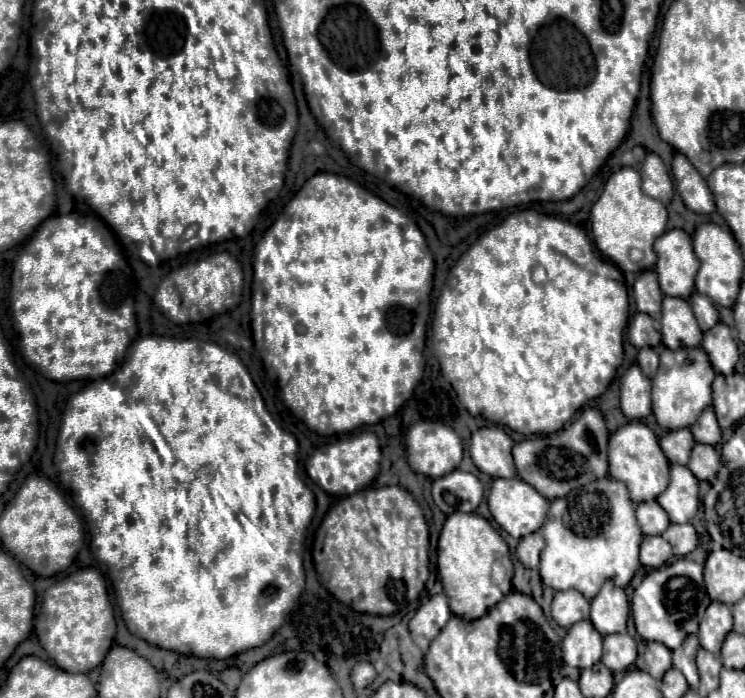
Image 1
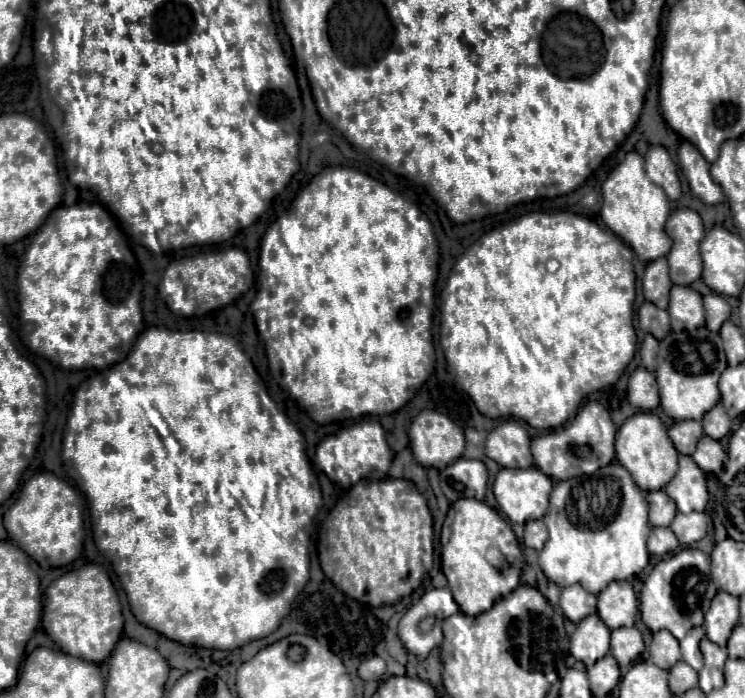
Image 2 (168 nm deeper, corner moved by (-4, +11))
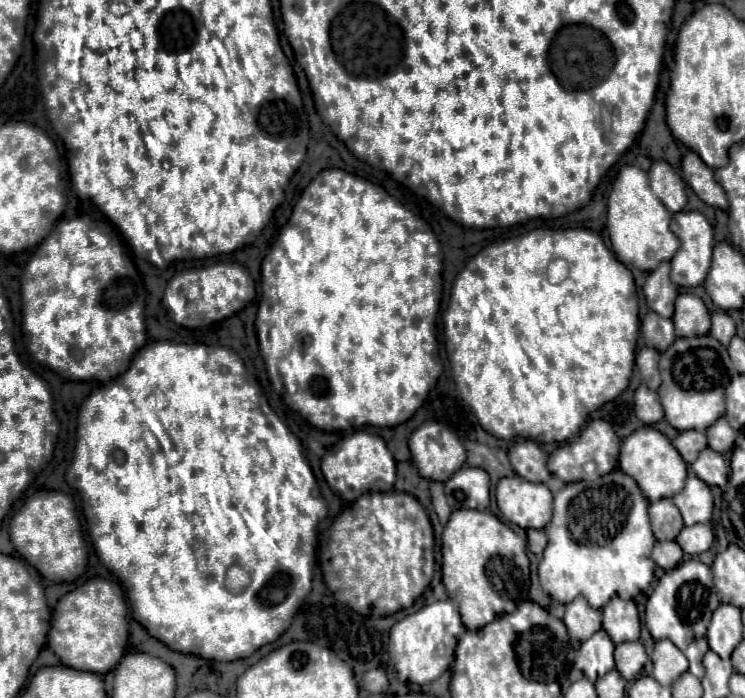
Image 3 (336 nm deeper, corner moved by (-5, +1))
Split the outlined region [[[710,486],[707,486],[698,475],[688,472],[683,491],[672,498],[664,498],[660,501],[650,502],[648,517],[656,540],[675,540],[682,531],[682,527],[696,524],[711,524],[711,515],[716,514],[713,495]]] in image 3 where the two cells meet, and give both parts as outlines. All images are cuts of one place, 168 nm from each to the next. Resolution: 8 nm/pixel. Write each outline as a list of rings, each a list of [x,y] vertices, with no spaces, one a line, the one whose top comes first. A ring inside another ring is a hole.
[[[688,472],[683,491],[672,497],[683,518],[684,526],[696,524],[711,524],[711,515],[716,514],[713,495],[698,475]]]
[[[672,498],[650,502],[648,517],[656,540],[675,540],[684,527],[679,509],[672,503]]]

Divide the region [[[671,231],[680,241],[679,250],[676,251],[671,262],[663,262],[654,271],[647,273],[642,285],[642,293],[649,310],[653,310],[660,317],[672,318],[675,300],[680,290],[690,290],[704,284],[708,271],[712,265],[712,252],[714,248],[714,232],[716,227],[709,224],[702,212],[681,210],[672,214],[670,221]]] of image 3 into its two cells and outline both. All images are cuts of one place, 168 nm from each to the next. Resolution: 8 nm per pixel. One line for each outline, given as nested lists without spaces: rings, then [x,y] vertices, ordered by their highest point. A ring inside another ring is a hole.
[[[681,210],[672,214],[670,228],[680,241],[679,250],[671,258],[670,281],[680,290],[690,290],[699,287],[704,284],[712,265],[716,227],[709,224],[709,220],[706,219],[702,212]]]
[[[670,262],[660,263],[654,271],[648,272],[641,290],[649,310],[660,317],[672,318],[680,289],[670,281]]]

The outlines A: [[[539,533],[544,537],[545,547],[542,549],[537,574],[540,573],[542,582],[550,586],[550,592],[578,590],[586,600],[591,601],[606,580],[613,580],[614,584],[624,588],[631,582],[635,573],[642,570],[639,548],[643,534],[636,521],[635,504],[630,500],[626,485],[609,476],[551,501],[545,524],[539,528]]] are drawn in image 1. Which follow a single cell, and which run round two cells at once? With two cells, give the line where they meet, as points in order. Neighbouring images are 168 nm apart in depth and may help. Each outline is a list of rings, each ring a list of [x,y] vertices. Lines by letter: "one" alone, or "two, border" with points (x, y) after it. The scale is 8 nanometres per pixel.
A: one

